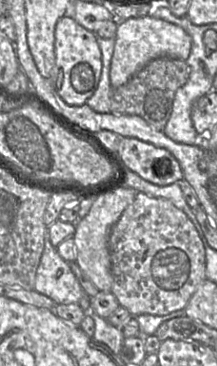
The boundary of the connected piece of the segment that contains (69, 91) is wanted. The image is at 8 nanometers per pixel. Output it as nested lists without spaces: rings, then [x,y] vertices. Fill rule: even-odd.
[[[61,17],[55,27],[55,65],[51,81],[58,95],[68,105],[82,106],[96,91],[102,72],[102,54],[97,35],[74,18]]]

